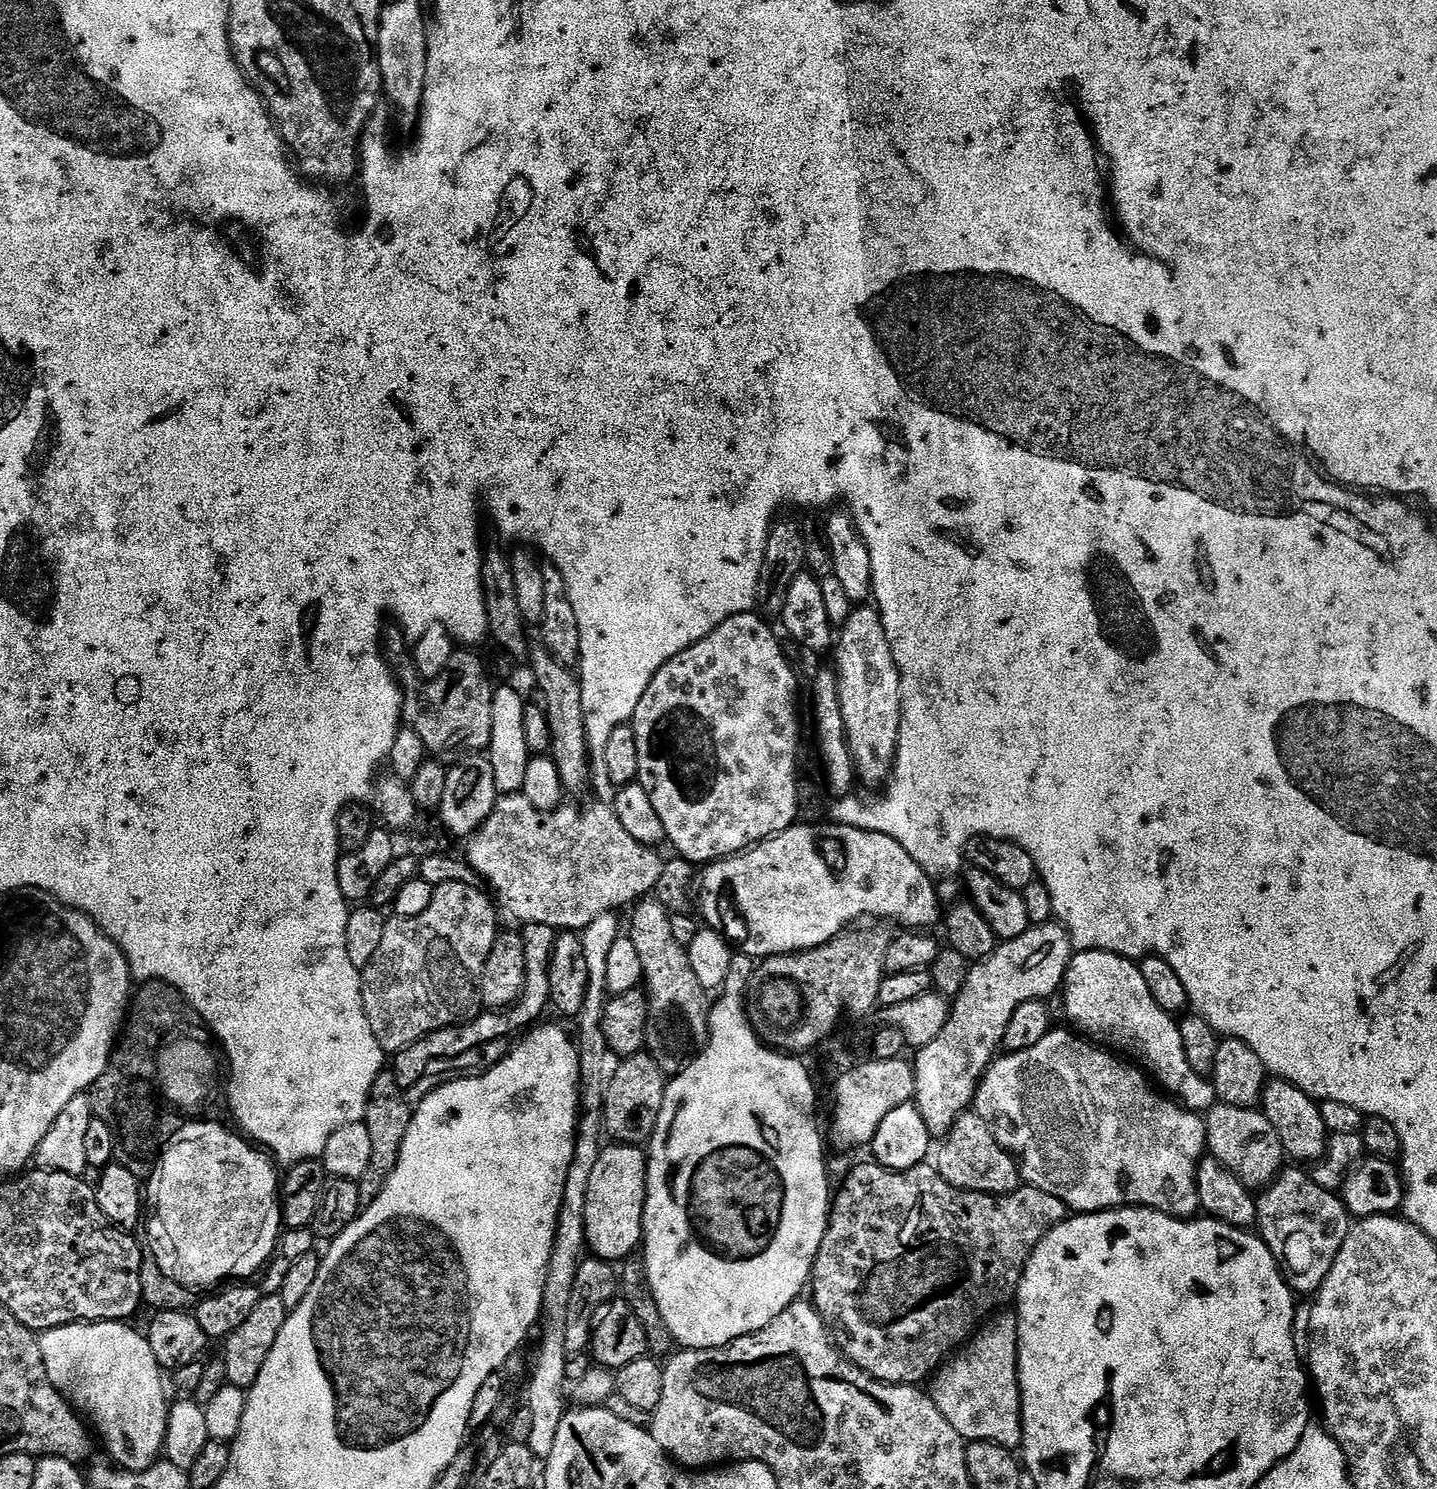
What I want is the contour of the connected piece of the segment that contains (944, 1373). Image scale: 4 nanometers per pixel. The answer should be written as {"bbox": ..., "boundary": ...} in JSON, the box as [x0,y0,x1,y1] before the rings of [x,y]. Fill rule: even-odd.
{"bbox":[930,1310,1024,1450],"boundary":[[[1004,1310],[993,1315],[963,1345],[962,1350],[957,1351],[931,1377],[930,1395],[932,1401],[942,1410],[942,1418],[958,1430],[965,1441],[985,1440],[991,1444],[1001,1444],[1009,1450],[1021,1447],[1024,1439],[1024,1427],[1020,1424],[1020,1377],[1016,1375],[1016,1355],[1018,1354],[1018,1322],[1011,1311]]]}

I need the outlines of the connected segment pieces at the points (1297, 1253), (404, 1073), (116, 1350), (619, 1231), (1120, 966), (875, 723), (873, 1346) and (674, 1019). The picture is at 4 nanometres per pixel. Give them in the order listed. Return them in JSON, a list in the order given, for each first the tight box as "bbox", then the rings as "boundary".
[{"bbox":[1256,1166,1350,1297],"boundary":[[[1288,1166],[1267,1188],[1259,1193],[1256,1202],[1256,1224],[1260,1239],[1274,1254],[1276,1263],[1284,1273],[1284,1281],[1288,1283],[1288,1287],[1301,1297],[1303,1297],[1302,1295],[1311,1297],[1319,1292],[1322,1284],[1326,1282],[1326,1276],[1330,1274],[1330,1270],[1338,1258],[1338,1250],[1342,1250],[1342,1246],[1346,1242],[1350,1217],[1348,1207],[1337,1193],[1322,1190],[1322,1186],[1315,1184],[1307,1171],[1299,1172],[1298,1169]]]},{"bbox":[390,924,558,1090],"boundary":[[[529,924],[523,929],[522,935],[526,950],[526,982],[516,1003],[511,1008],[503,1010],[481,1011],[475,1020],[467,1024],[456,1024],[453,1028],[443,1028],[432,1032],[429,1036],[423,1036],[418,1042],[395,1053],[390,1060],[390,1071],[394,1074],[400,1088],[411,1090],[427,1074],[428,1067],[435,1060],[456,1060],[459,1056],[466,1055],[471,1048],[480,1048],[483,1044],[492,1044],[495,1040],[506,1039],[507,1036],[515,1037],[533,1027],[543,1017],[540,1015],[544,1011],[549,1011],[550,964],[558,935],[557,929],[545,924]]]},{"bbox":[38,1320,170,1472],"boundary":[[[105,1320],[103,1322],[85,1322],[83,1324],[67,1324],[66,1326],[62,1326],[61,1328],[51,1328],[49,1332],[39,1333],[38,1339],[40,1342],[40,1357],[42,1358],[42,1362],[44,1363],[44,1369],[46,1370],[46,1374],[48,1375],[49,1382],[53,1384],[53,1386],[56,1389],[60,1391],[61,1396],[63,1396],[64,1399],[67,1400],[68,1403],[71,1404],[72,1407],[76,1409],[77,1413],[83,1414],[85,1417],[87,1417],[87,1419],[90,1421],[90,1424],[91,1424],[90,1419],[92,1419],[93,1425],[91,1424],[91,1427],[94,1429],[94,1432],[95,1432],[94,1427],[96,1427],[96,1432],[98,1435],[100,1435],[100,1440],[102,1443],[104,1443],[105,1450],[108,1451],[109,1458],[107,1457],[107,1459],[111,1461],[111,1463],[115,1465],[117,1469],[123,1470],[125,1472],[142,1472],[147,1468],[149,1468],[151,1464],[157,1463],[158,1457],[161,1455],[164,1446],[164,1436],[168,1432],[168,1409],[170,1407],[170,1400],[167,1400],[167,1398],[164,1397],[164,1380],[162,1377],[160,1377],[160,1375],[162,1375],[162,1369],[158,1361],[154,1358],[154,1350],[150,1350],[150,1342],[148,1341],[147,1335],[140,1333],[139,1336],[139,1334],[136,1333],[134,1329],[128,1327],[132,1326],[129,1326],[127,1323],[124,1322],[117,1322],[115,1320]]]},{"bbox":[585,1142,648,1262],"boundary":[[[612,1142],[601,1151],[586,1191],[585,1238],[593,1257],[609,1262],[624,1260],[641,1247],[644,1203],[648,1185],[648,1158],[643,1147]]]},{"bbox":[1063,951,1217,1114],"boundary":[[[1077,951],[1070,962],[1068,972],[1064,975],[1063,996],[1064,1012],[1072,1019],[1071,1027],[1077,1033],[1083,1034],[1089,1041],[1105,1049],[1115,1050],[1137,1061],[1144,1060],[1143,1067],[1150,1073],[1151,1079],[1169,1097],[1175,1098],[1191,1112],[1201,1114],[1207,1113],[1208,1109],[1217,1103],[1216,1088],[1212,1085],[1211,1079],[1200,1076],[1192,1069],[1190,1062],[1186,1062],[1186,1050],[1182,1050],[1179,1023],[1166,1010],[1162,1010],[1158,1002],[1154,1002],[1154,994],[1150,994],[1150,989],[1146,986],[1146,978],[1142,978],[1139,963],[1109,952]]]},{"bbox":[835,607,900,785],"boundary":[[[853,607],[849,620],[839,629],[835,652],[838,698],[855,775],[860,784],[883,785],[896,765],[900,737],[900,671],[875,607]]]},{"bbox":[811,1162,1069,1385],"boundary":[[[875,1162],[860,1164],[857,1168],[849,1170],[844,1185],[837,1192],[835,1189],[828,1214],[828,1229],[822,1238],[822,1246],[812,1267],[811,1303],[815,1304],[816,1313],[823,1318],[836,1347],[863,1372],[870,1373],[883,1384],[919,1385],[919,1380],[927,1381],[981,1327],[982,1322],[987,1321],[997,1310],[1015,1301],[1024,1267],[1028,1265],[1038,1242],[1051,1228],[1068,1219],[1069,1215],[1069,1208],[1058,1198],[1054,1198],[1054,1194],[1046,1194],[1046,1190],[1038,1190],[1031,1186],[1021,1186],[1004,1196],[991,1196],[985,1192],[967,1192],[954,1187],[928,1162],[905,1172],[891,1172],[889,1168],[883,1168]]]},{"bbox":[628,898,710,1074],"boundary":[[[655,898],[639,901],[634,907],[628,935],[637,949],[648,993],[648,1017],[644,1047],[666,1074],[680,1072],[708,1041],[710,999],[690,965],[687,949],[676,943],[671,913]]]}]

